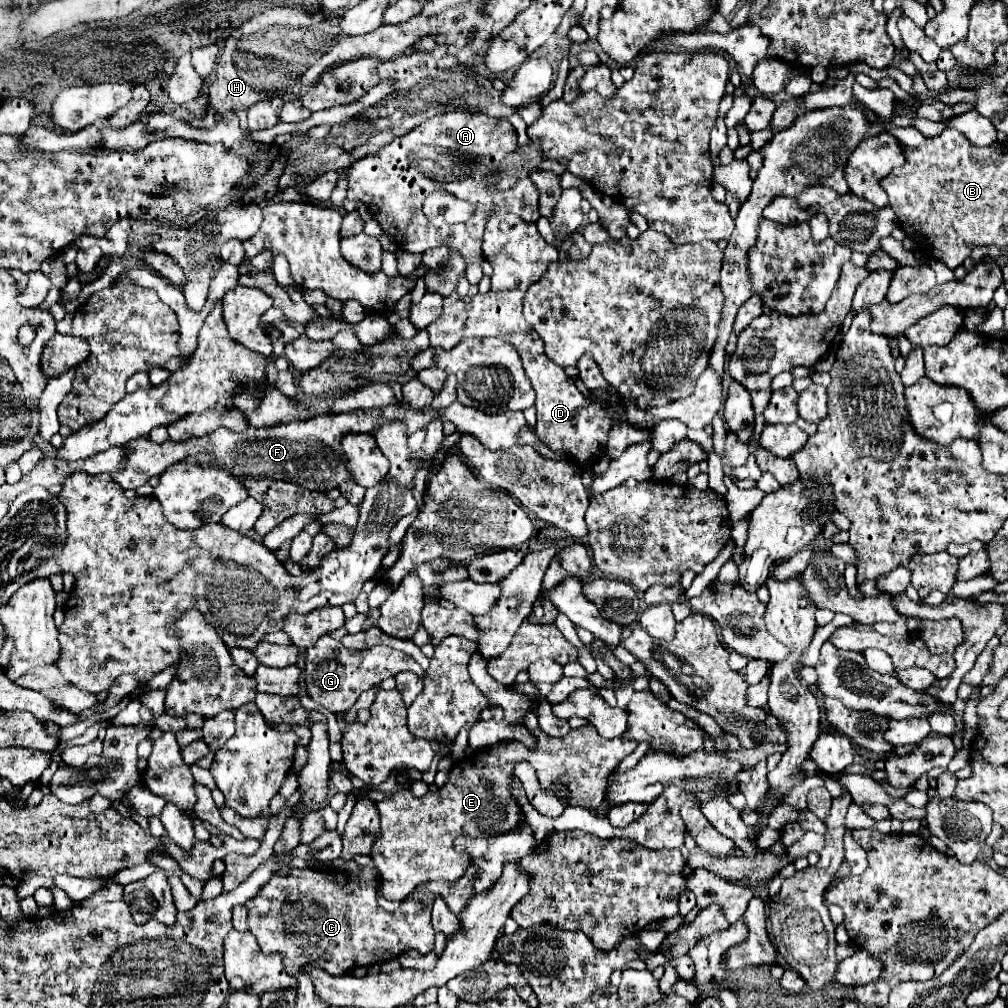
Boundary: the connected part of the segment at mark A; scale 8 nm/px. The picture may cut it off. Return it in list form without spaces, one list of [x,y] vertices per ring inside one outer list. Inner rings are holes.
[[[462,110],[446,112],[434,118],[428,118],[422,126],[414,128],[406,136],[394,138],[388,146],[372,152],[346,170],[338,174],[348,180],[350,200],[360,200],[368,204],[374,218],[380,222],[382,230],[390,234],[398,246],[406,252],[426,252],[442,244],[458,250],[466,262],[482,262],[482,234],[484,226],[492,212],[512,212],[522,216],[526,222],[536,222],[540,212],[536,210],[538,196],[536,186],[530,182],[530,174],[516,180],[508,190],[498,190],[498,184],[488,182],[484,176],[474,178],[472,174],[498,172],[494,168],[498,160],[504,160],[506,154],[516,150],[516,130],[506,118],[492,118],[486,114],[470,114]],[[434,190],[446,190],[454,196],[468,200],[476,208],[476,216],[460,226],[440,226],[434,228],[422,214],[424,196]]]

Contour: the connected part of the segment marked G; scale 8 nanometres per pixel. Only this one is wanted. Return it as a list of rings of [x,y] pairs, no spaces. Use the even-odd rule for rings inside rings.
[[[324,636],[320,642],[316,642],[316,646],[306,650],[308,696],[330,712],[344,712],[352,708],[364,690],[402,671],[414,672],[421,678],[425,676],[425,670],[413,658],[386,645],[376,645],[370,650],[348,650],[342,646],[342,642]]]

